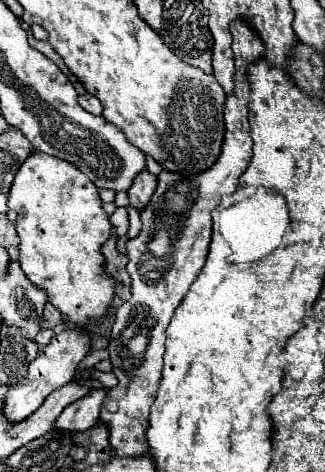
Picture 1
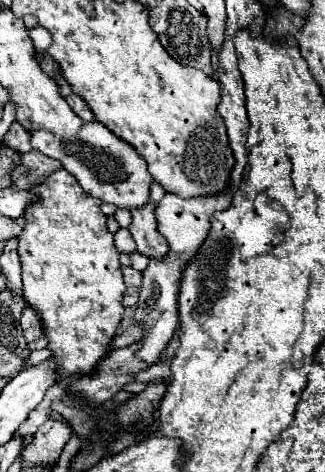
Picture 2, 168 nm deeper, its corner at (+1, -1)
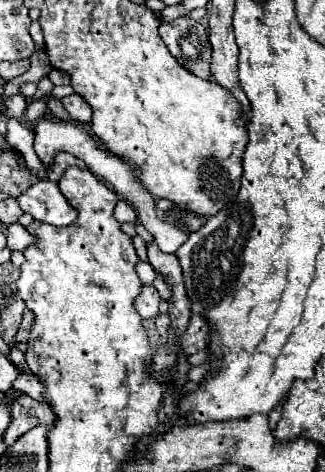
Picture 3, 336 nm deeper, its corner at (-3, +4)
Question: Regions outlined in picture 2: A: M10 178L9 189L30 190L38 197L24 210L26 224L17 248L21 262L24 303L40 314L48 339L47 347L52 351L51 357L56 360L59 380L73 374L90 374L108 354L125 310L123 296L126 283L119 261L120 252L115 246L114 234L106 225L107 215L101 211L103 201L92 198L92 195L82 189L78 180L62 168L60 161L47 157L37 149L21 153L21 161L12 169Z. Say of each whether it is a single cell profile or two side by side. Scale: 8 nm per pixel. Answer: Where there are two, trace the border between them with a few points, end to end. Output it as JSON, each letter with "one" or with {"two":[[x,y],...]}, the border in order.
{"A":{"two":[[61,168],[50,172],[40,182],[33,184],[28,189]]}}

